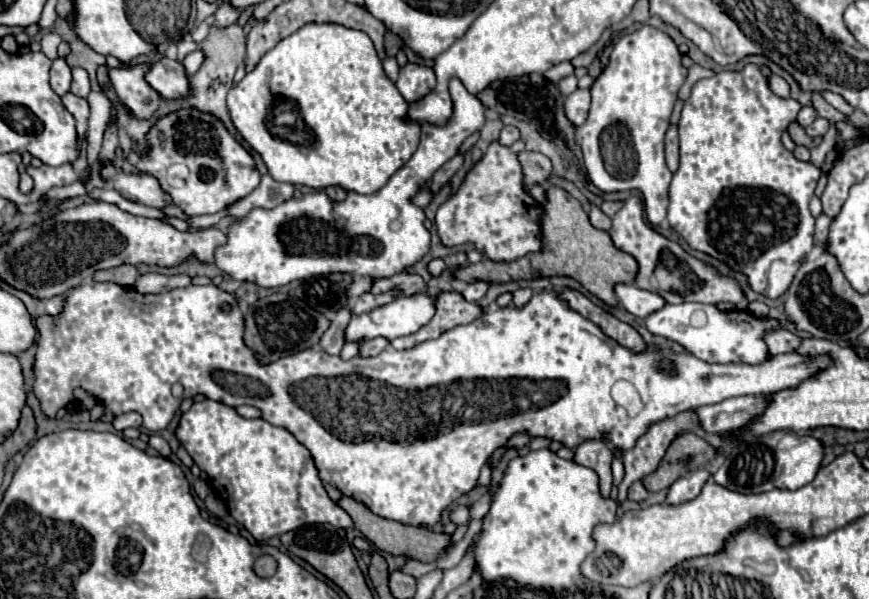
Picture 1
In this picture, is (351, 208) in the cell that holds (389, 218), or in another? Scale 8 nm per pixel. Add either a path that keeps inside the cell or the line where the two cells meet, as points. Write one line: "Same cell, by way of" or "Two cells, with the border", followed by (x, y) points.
Same cell, by way of (370, 217)

